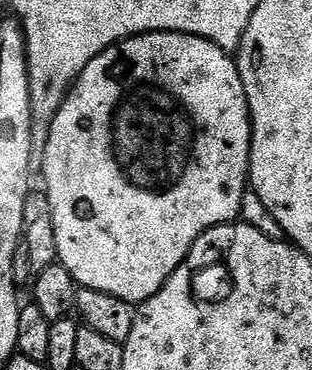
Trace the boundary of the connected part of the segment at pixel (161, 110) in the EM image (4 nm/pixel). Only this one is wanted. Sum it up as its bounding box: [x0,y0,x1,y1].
[41,32,253,304]

